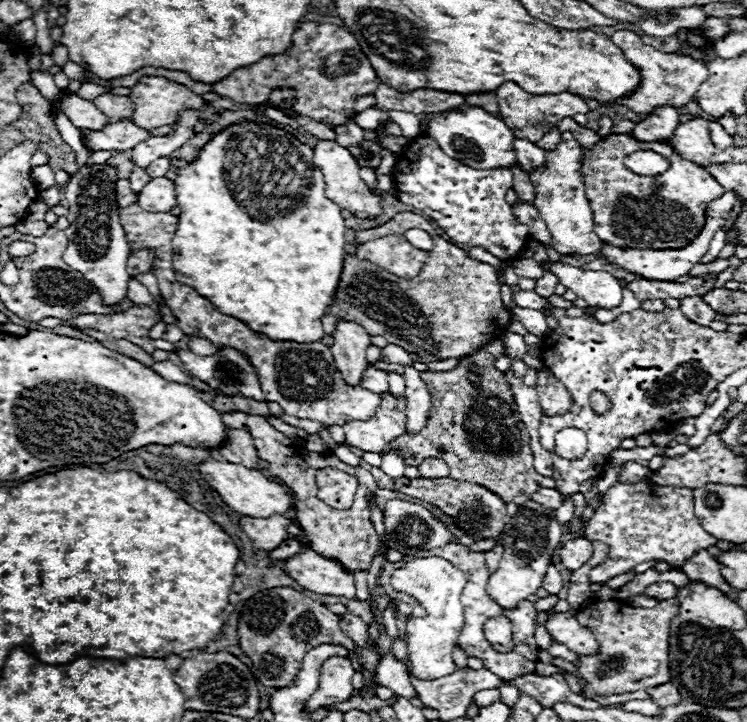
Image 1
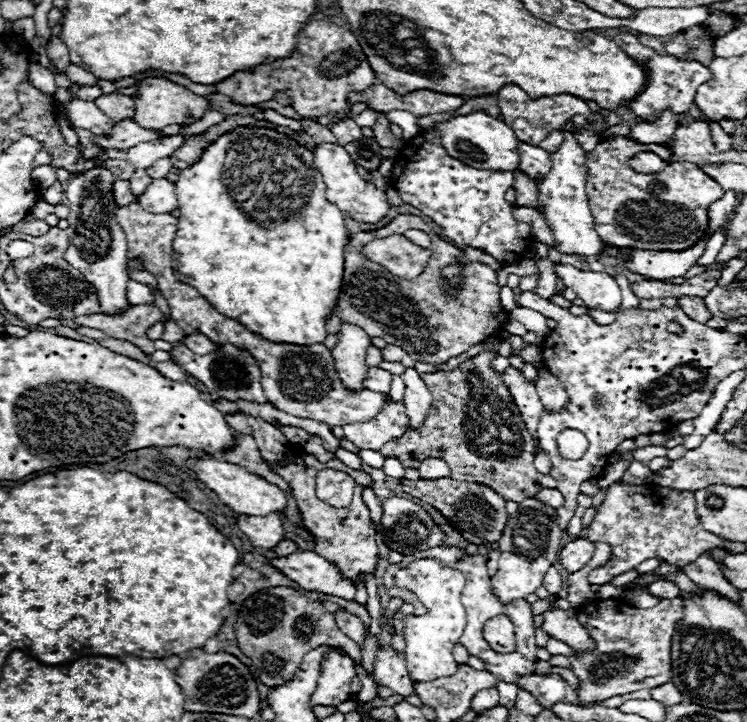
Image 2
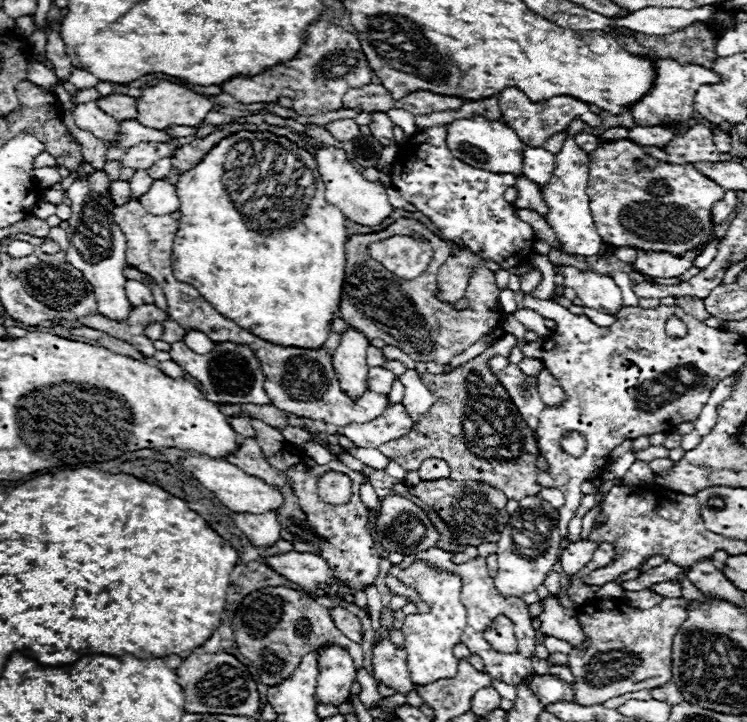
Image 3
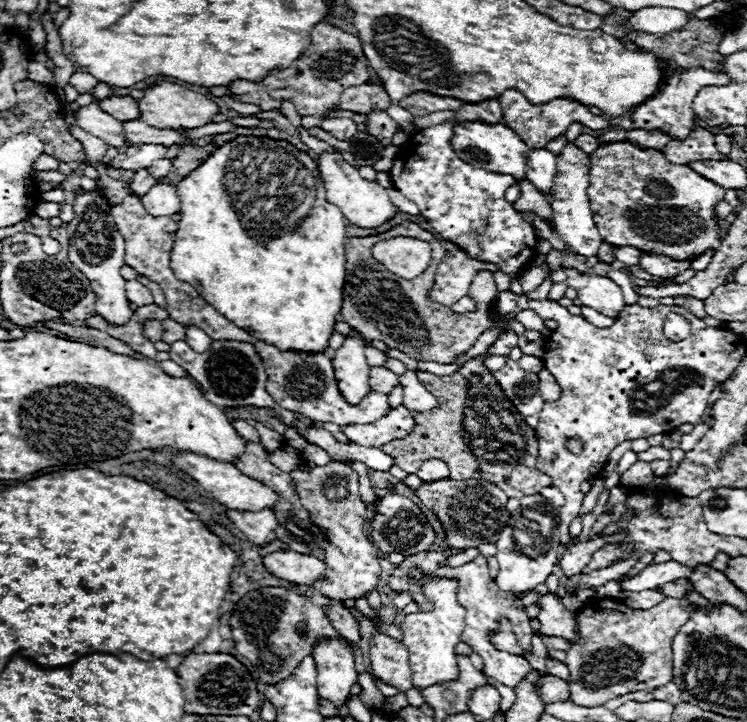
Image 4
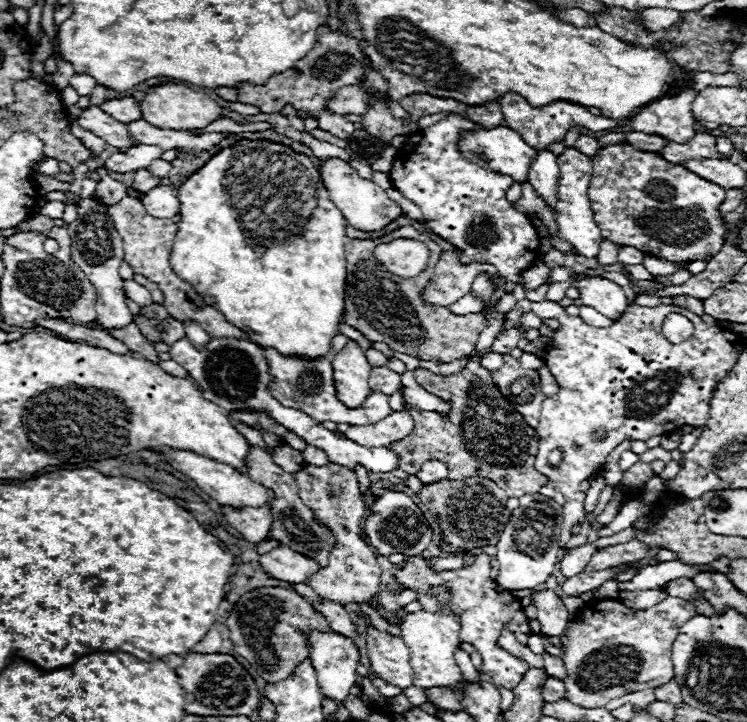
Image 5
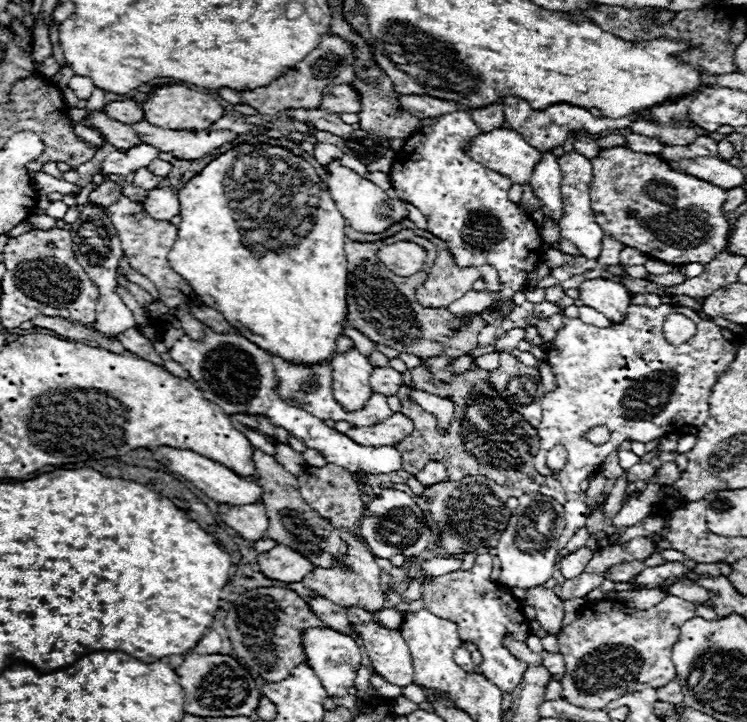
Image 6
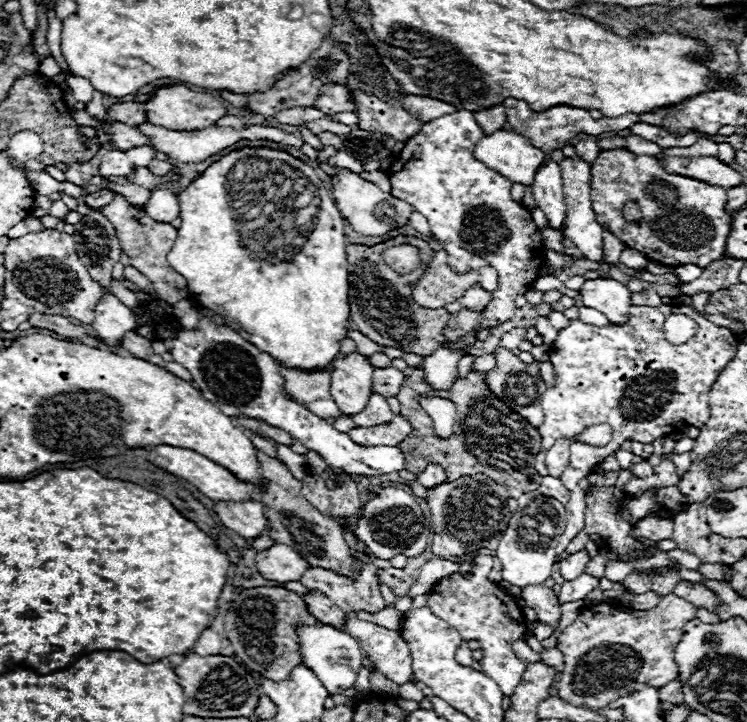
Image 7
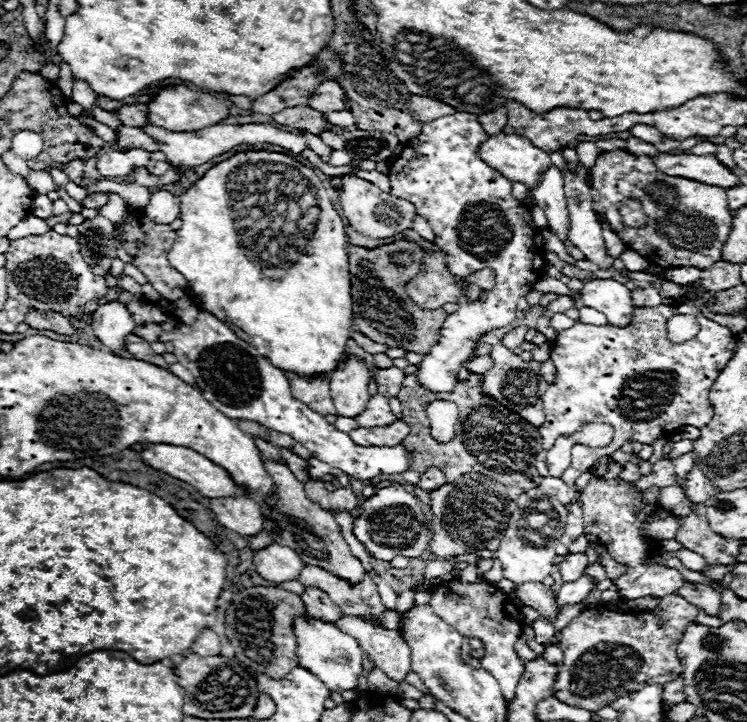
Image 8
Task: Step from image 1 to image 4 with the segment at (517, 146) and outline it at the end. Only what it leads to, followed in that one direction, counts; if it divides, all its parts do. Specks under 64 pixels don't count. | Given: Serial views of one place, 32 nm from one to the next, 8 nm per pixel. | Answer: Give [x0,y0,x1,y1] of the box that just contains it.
[526,150,556,194]

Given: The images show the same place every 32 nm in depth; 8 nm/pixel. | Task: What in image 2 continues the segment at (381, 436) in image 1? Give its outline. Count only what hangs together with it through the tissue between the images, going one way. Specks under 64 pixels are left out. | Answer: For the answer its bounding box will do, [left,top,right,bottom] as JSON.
[342,398,410,450]

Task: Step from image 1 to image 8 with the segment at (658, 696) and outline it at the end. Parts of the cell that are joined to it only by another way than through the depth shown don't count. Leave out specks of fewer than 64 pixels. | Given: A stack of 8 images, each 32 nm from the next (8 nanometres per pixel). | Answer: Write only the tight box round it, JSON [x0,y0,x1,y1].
[662,676,686,706]

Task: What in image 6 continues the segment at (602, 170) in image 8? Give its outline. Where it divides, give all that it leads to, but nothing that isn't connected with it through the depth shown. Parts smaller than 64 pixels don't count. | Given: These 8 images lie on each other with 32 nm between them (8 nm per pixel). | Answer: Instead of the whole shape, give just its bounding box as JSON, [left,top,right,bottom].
[590,146,730,264]

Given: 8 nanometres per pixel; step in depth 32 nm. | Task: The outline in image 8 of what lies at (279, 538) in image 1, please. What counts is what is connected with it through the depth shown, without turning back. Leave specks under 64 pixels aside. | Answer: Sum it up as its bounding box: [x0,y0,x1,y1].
[210,498,262,538]

